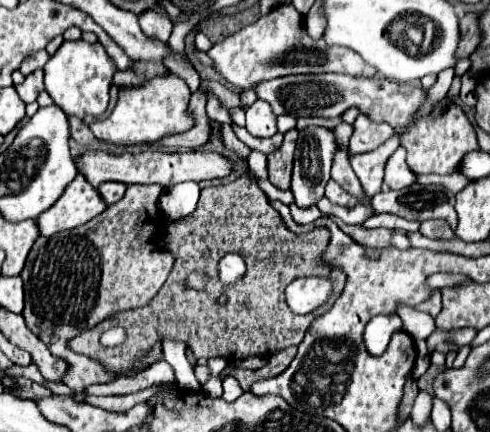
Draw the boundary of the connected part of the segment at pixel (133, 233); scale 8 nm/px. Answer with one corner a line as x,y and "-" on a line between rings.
133,184
119,202
107,206
87,224
59,232
51,238
37,238
27,256
21,272
25,284
25,324
49,348
49,352
63,362
69,362
69,374
61,378
61,382
75,388
77,400
85,398
85,386
135,376
163,360
162,344
157,342
140,364
131,366
125,373
115,374
101,368
97,360
94,364
83,364
87,358
78,357
67,346
71,336
77,336
85,328
93,328
117,311
147,304
167,280
175,258
159,246
167,226
167,218
163,218
157,204
161,192
161,186

